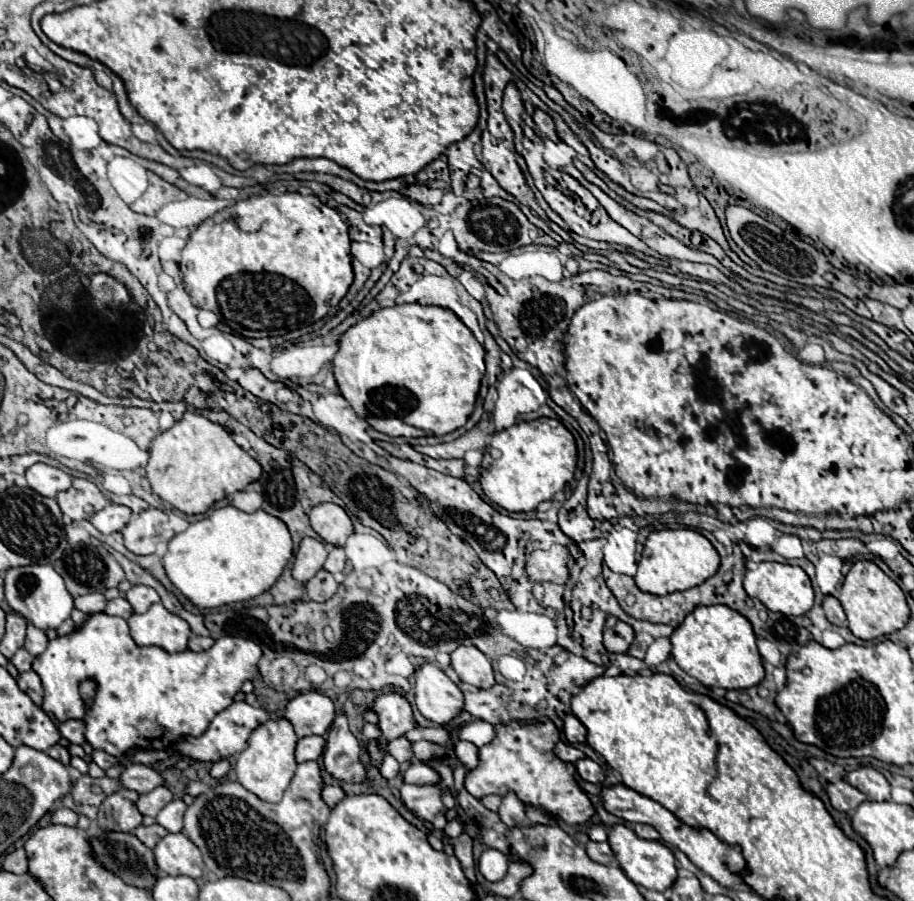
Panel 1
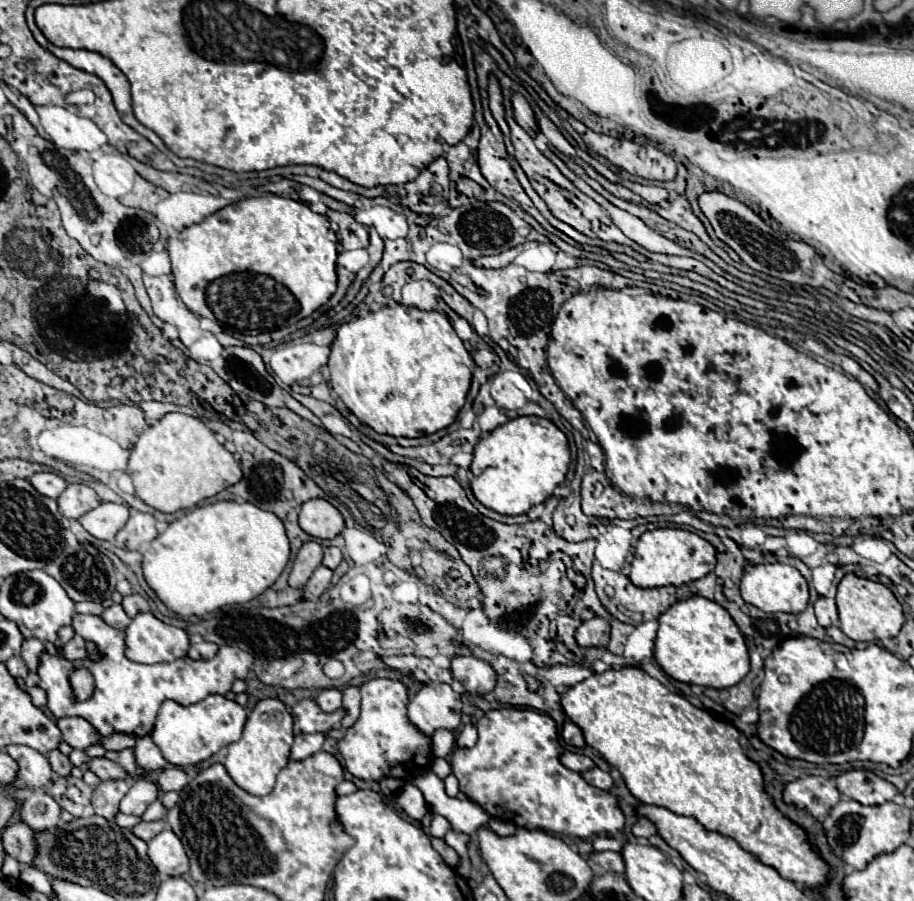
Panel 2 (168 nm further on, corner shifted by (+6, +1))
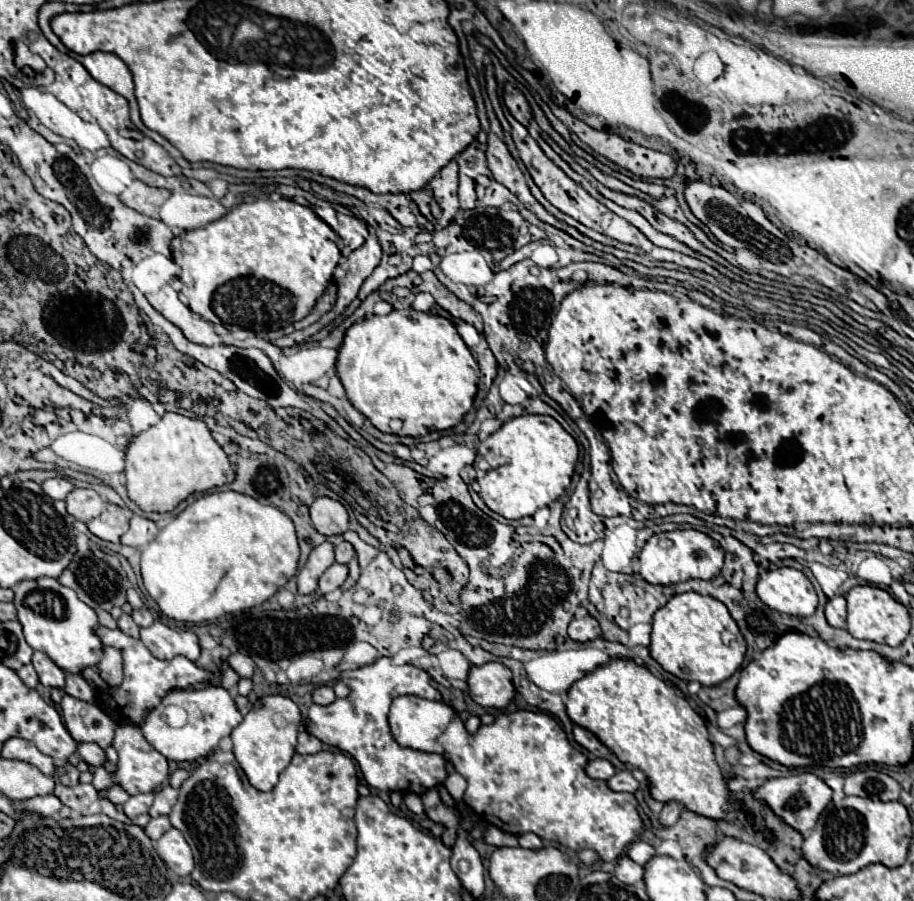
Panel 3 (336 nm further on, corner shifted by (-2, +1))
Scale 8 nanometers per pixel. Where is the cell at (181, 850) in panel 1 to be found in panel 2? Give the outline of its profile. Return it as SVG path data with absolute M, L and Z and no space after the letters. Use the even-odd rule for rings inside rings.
M173 830L159 832L149 842L149 858L153 866L169 876L181 876L189 872L189 858L185 854L185 848L181 840L173 834Z

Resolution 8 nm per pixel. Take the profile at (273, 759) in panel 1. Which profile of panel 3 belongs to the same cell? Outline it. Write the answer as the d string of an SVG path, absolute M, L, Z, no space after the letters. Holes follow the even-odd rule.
M277 694L257 700L251 712L243 718L243 722L231 732L233 754L253 788L269 792L277 784L279 774L289 766L295 754L299 724L301 724L301 712L297 704Z

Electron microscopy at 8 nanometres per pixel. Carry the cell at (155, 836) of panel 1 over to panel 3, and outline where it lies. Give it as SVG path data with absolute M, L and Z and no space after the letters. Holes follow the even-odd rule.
M157 816L157 818L151 818L151 822L145 826L145 834L151 838L151 840L159 840L163 832L167 832L171 828L171 822L167 816Z

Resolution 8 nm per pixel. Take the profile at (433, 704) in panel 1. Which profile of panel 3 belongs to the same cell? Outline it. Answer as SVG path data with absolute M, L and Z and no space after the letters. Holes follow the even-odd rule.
M399 696L391 704L389 726L395 740L401 746L437 754L447 752L455 770L467 780L467 790L463 796L465 804L473 812L477 812L483 820L487 820L489 824L497 826L503 832L515 836L535 832L539 838L555 840L573 850L591 848L607 862L617 860L619 854L643 832L643 822L637 812L635 796L613 792L607 788L605 780L589 778L585 774L587 756L581 754L579 750L573 750L561 724L545 712L529 712L529 710L501 712L495 716L493 724L481 726L477 734L471 736L463 728L463 720L457 716L451 704L443 700L425 700L419 696Z

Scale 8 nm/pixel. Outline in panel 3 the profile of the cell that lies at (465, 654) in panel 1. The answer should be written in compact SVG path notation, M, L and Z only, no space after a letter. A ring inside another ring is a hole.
M487 662L471 666L469 670L469 694L483 708L505 708L515 696L511 682L511 670L501 662Z

